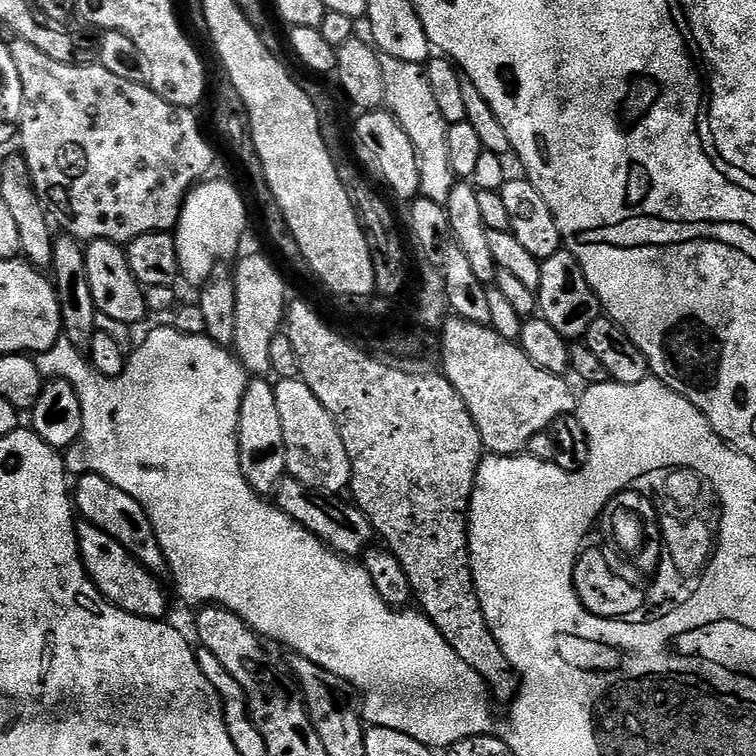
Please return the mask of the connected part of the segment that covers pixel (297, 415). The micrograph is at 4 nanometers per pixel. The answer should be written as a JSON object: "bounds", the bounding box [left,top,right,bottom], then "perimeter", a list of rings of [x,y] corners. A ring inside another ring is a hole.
{"bounds":[274,380,352,494],"perimeter":[[[276,380],[274,387],[278,398],[278,415],[282,417],[282,438],[286,446],[286,462],[288,463],[287,475],[302,483],[313,492],[321,494],[340,494],[352,483],[352,463],[346,454],[346,446],[342,446],[342,434],[338,434],[338,426],[334,418],[318,402],[314,390],[306,386],[303,380]]]}

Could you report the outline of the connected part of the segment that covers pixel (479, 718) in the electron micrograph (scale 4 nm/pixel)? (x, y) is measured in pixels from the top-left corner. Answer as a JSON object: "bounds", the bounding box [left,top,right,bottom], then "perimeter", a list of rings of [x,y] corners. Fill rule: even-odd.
{"bounds":[35,326,493,750],"perimeter":[[[165,326],[156,328],[140,344],[136,353],[127,357],[124,372],[118,378],[111,380],[98,370],[92,368],[92,362],[85,353],[74,346],[74,342],[66,339],[58,339],[50,350],[39,353],[35,357],[38,370],[48,380],[64,379],[77,392],[82,408],[82,426],[80,439],[67,449],[64,456],[64,466],[69,473],[83,474],[93,472],[106,482],[114,482],[118,490],[126,490],[134,502],[146,510],[150,522],[154,526],[154,534],[158,534],[158,542],[164,551],[164,557],[168,560],[168,572],[176,579],[176,592],[188,604],[195,606],[219,606],[238,614],[246,626],[250,626],[257,636],[265,641],[277,640],[285,644],[295,655],[310,658],[318,666],[322,666],[330,674],[334,674],[345,685],[357,688],[364,695],[364,708],[362,704],[362,716],[369,725],[377,728],[389,728],[398,730],[402,734],[410,734],[418,742],[422,742],[427,748],[433,750],[447,750],[460,740],[471,736],[486,736],[493,731],[492,712],[488,709],[490,705],[490,689],[484,683],[484,679],[474,671],[458,654],[454,654],[454,646],[438,634],[438,630],[429,622],[428,617],[419,610],[397,610],[382,602],[378,590],[374,590],[374,582],[370,582],[370,574],[366,574],[363,563],[353,562],[351,559],[339,556],[333,552],[327,544],[317,540],[310,530],[306,530],[290,514],[286,514],[277,508],[275,503],[269,502],[253,490],[246,482],[242,474],[242,466],[238,462],[238,414],[242,406],[242,394],[248,389],[249,373],[237,360],[236,356],[225,345],[216,344],[207,334],[202,336],[187,336],[178,329]]]}

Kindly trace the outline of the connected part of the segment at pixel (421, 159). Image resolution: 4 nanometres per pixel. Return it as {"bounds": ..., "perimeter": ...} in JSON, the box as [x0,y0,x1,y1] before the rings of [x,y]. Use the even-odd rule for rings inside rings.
{"bounds":[381,55,458,205],"perimeter":[[[381,55],[382,82],[386,86],[384,102],[387,111],[406,130],[406,138],[414,142],[414,154],[418,158],[420,175],[420,196],[430,198],[430,202],[447,205],[450,190],[458,183],[458,178],[450,166],[450,153],[446,150],[448,123],[438,110],[438,102],[430,87],[430,78],[425,65],[402,62],[398,58]]]}

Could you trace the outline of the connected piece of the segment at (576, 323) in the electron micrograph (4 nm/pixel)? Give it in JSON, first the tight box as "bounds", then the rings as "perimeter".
{"bounds":[536,250,602,342],"perimeter":[[[561,250],[550,254],[550,258],[540,261],[542,282],[536,293],[539,315],[558,334],[562,334],[569,342],[579,341],[590,330],[590,326],[602,315],[600,300],[594,294],[590,282],[586,282],[586,274],[582,274],[582,266],[574,258],[574,254]]]}

